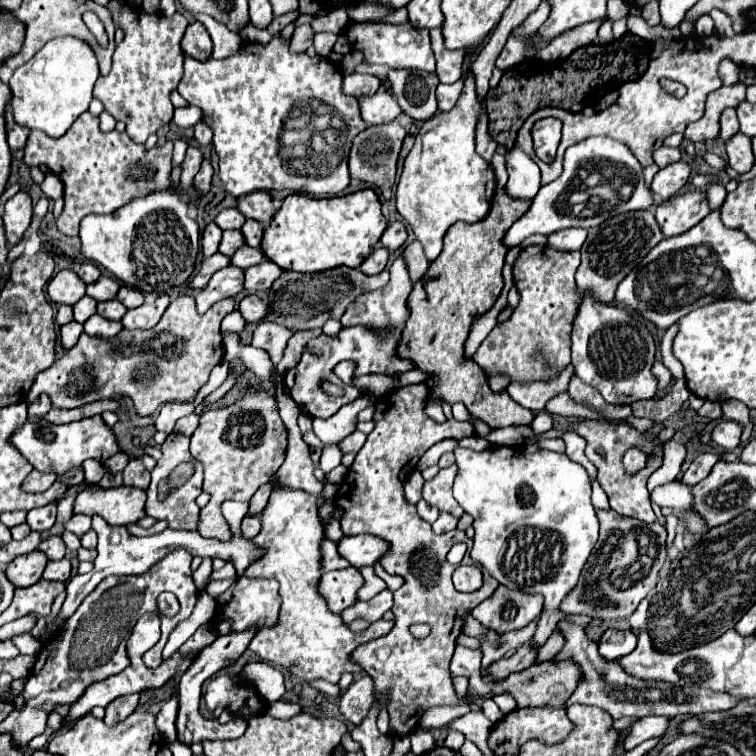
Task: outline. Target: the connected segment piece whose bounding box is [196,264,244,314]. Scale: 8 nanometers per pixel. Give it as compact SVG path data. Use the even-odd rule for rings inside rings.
M228 264L226 268L218 270L208 286L196 296L196 306L198 306L198 312L204 314L214 302L222 300L222 298L230 298L230 296L236 296L238 292L244 290L242 286L242 278L244 278L244 270L234 266L234 264Z

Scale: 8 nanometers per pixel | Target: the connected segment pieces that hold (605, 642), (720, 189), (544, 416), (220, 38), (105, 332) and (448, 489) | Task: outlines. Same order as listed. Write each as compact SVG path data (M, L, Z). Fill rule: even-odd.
M610 628L598 640L598 652L606 660L616 660L620 656L626 656L634 648L636 648L636 634L630 632L630 630L626 632L626 630L614 630L614 628Z
M712 184L708 190L706 190L706 200L708 200L708 206L710 210L718 210L726 198L726 188L722 184Z
M546 411L538 413L533 420L537 420L537 424L531 425L531 430L535 435L545 433L553 428L554 419Z
M204 14L195 15L195 19L202 22L208 30L208 34L212 36L212 42L214 42L214 50L212 50L212 58L216 60L224 60L232 54L238 52L238 48L242 46L240 44L240 36L236 32L230 32L226 26L218 24L214 18L210 16L204 16Z
M98 314L90 316L86 322L84 322L84 332L88 336L98 336L98 338L114 338L118 332L122 330L122 324L120 322L112 322L112 320L106 320Z
M456 464L440 470L432 480L424 482L424 488L422 488L422 498L436 506L440 512L450 512L454 514L456 518L460 518L464 514L464 510L458 506L458 502L454 500L452 496L452 482L454 482L454 476L456 476Z

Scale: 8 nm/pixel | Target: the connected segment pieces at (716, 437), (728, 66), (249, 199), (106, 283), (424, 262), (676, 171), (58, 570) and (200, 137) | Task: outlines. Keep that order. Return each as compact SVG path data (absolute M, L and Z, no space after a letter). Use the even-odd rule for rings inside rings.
M720 420L712 430L712 440L726 450L734 450L740 444L740 434L742 434L742 426L738 422Z
M727 58L719 64L718 73L723 81L723 85L729 86L738 82L739 66Z
M250 192L238 200L238 210L246 218L254 218L268 226L268 222L274 218L274 206L268 192Z
M102 276L98 282L90 284L86 294L98 302L102 300L110 300L110 298L116 298L116 292L118 292L120 284L114 280L114 278L108 278L108 276Z
M418 240L410 242L410 244L404 248L402 258L406 258L406 268L410 270L412 282L418 282L418 280L424 276L424 272L428 270L428 264L430 264L428 258L424 256L424 252L422 252L422 244L420 244Z
M674 162L662 168L652 180L652 192L662 200L674 198L690 178L690 166L686 162Z
M64 558L64 560L58 560L58 562L48 562L46 564L46 570L44 570L44 576L46 580L58 580L58 582L66 582L70 578L70 572L72 572L72 564Z
M198 122L198 124L194 126L194 138L198 140L200 146L206 146L206 140L212 140L212 130L210 130L210 126L204 124L204 122Z

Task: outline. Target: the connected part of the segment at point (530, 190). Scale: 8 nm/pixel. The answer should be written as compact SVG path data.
M512 148L506 156L508 184L506 194L514 200L532 200L540 190L540 170L536 162L518 148Z

